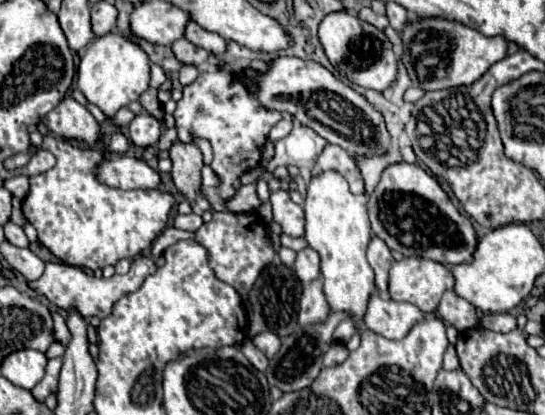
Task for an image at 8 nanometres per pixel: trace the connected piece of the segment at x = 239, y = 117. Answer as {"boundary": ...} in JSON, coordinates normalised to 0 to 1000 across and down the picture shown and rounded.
{"boundary":[[[400,166],[400,171],[371,171],[363,186],[360,186],[360,195],[356,200],[349,200],[349,205],[341,205],[338,210],[338,234],[327,243],[327,258],[323,258],[323,267],[319,267],[319,287],[323,287],[323,311],[327,311],[327,340],[334,340],[334,345],[352,345],[352,335],[356,330],[371,330],[371,335],[382,335],[385,340],[385,349],[389,349],[389,359],[393,359],[393,388],[389,388],[389,407],[393,407],[393,417],[400,422],[400,431],[404,431],[404,441],[396,446],[396,465],[411,480],[411,484],[418,484],[418,480],[426,480],[429,470],[433,470],[433,460],[440,455],[440,422],[448,417],[448,412],[459,412],[459,407],[466,407],[466,402],[473,402],[477,398],[477,383],[481,383],[481,354],[484,354],[484,345],[488,345],[488,330],[492,330],[492,320],[495,320],[495,311],[517,287],[517,277],[514,277],[514,267],[495,267],[495,263],[488,263],[488,258],[481,258],[477,253],[477,243],[470,239],[470,210],[466,205],[451,205],[448,200],[448,186],[451,186],[455,176],[448,176],[448,181],[433,181],[426,166]]]}

